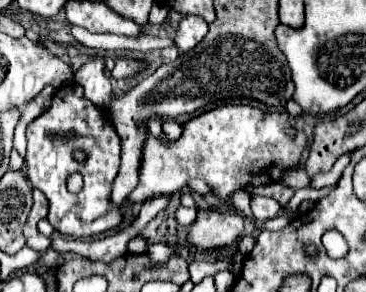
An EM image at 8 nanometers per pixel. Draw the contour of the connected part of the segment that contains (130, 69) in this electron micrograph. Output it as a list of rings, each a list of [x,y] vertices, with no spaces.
[[[119,58],[115,68],[113,68],[113,78],[125,78],[125,76],[135,76],[137,70],[143,66],[143,62],[135,62],[135,60],[125,60],[125,58]]]

